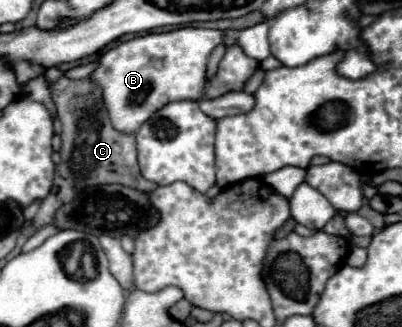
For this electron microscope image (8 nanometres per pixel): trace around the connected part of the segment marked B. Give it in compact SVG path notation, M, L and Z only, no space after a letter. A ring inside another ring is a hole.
M179 28L121 42L101 54L93 78L103 86L103 102L119 132L135 132L157 110L175 100L199 100L205 88L205 68L215 46L223 44L225 30Z

